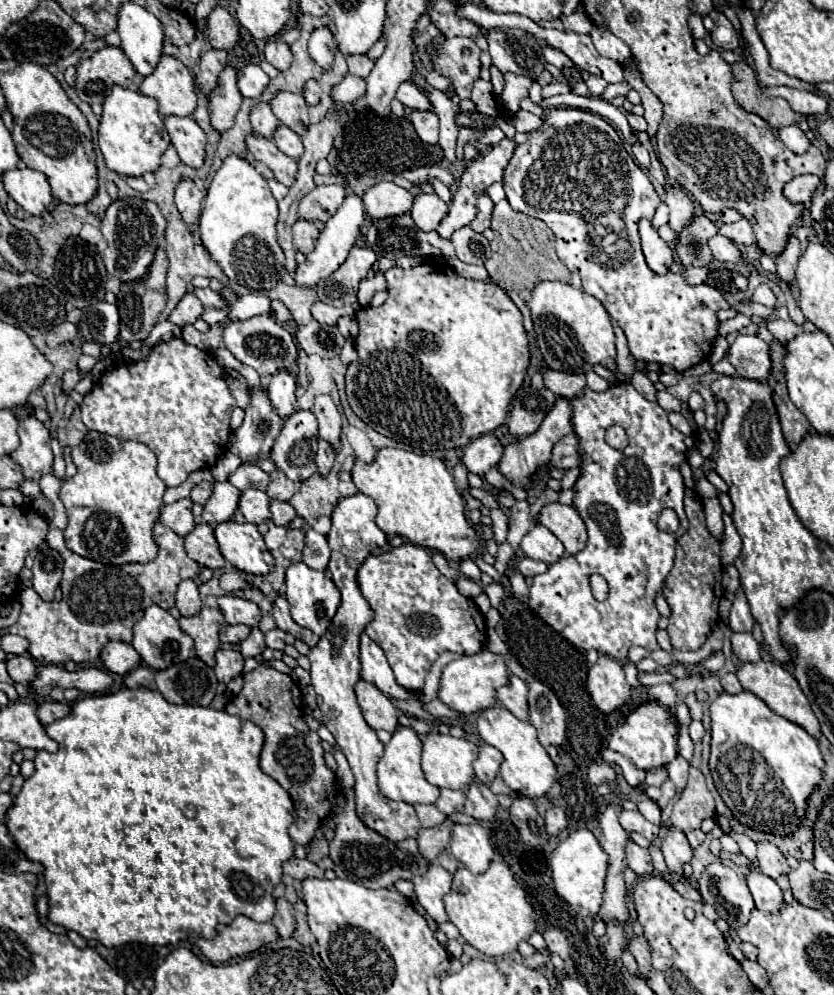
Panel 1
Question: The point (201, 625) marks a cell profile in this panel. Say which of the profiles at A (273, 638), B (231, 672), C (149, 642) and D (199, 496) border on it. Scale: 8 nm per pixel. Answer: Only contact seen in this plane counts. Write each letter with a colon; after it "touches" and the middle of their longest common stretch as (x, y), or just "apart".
A: apart
B: touches (214, 658)
C: touches (187, 635)
D: apart

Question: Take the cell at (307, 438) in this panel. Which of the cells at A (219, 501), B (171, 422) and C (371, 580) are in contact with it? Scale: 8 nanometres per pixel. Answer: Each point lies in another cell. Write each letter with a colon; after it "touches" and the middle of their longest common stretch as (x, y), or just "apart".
A: apart
B: apart
C: apart

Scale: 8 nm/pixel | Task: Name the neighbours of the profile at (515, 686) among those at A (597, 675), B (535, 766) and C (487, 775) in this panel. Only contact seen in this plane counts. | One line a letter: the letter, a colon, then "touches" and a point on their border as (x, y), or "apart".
A: apart
B: touches (512, 713)
C: apart

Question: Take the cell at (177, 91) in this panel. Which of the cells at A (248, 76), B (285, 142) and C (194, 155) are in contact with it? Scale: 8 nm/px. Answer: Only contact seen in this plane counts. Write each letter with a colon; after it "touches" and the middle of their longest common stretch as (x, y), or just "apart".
A: apart
B: apart
C: touches (177, 115)

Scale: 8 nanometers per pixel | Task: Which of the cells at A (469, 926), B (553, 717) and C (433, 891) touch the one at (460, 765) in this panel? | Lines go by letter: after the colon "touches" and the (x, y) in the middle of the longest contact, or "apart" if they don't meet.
A: apart
B: apart
C: apart

